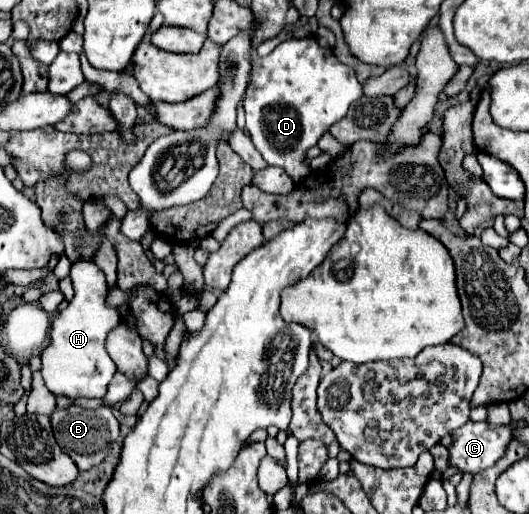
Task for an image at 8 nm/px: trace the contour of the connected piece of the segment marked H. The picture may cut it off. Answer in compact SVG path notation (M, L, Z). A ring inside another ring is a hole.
M78 259L72 263L72 271L70 271L72 283L74 283L74 299L70 301L70 305L60 311L56 315L56 319L52 321L52 331L50 331L50 345L40 353L42 357L42 377L46 387L54 393L54 395L68 395L72 399L80 399L80 397L104 397L108 383L112 381L114 373L116 373L116 363L112 361L112 357L106 353L106 335L108 329L116 327L116 323L120 323L120 315L116 313L116 309L106 307L104 299L106 299L106 277L104 273L88 259Z

